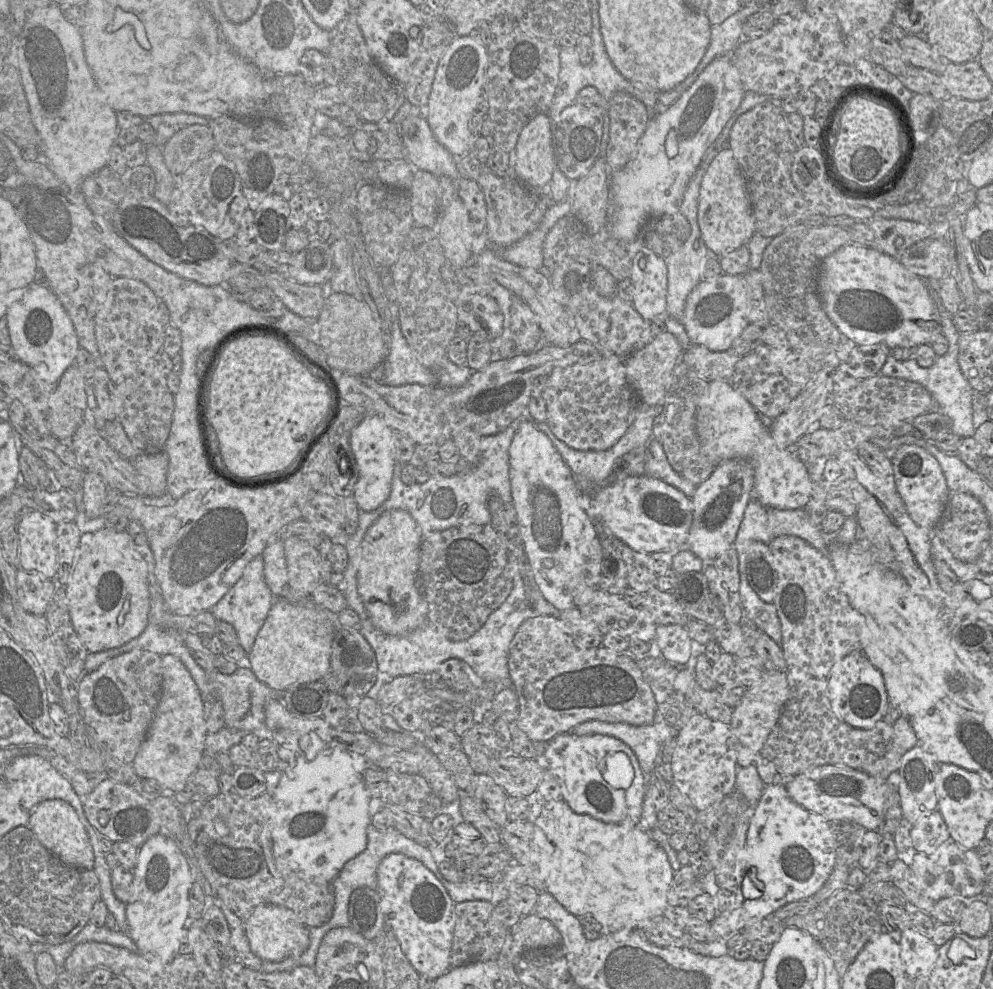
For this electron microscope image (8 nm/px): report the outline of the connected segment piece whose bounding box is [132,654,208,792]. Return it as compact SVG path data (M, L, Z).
M171 654L161 657L163 680L159 702L146 738L138 750L132 766L140 779L154 779L166 791L178 792L184 788L188 778L198 769L200 760L205 753L205 739L208 733L201 691L191 673L178 657Z

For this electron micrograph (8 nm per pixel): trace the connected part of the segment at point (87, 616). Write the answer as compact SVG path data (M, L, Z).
M102 528L96 531L83 530L80 538L80 543L76 549L73 560L73 571L66 586L67 605L71 618L72 625L80 637L81 641L89 652L100 652L109 650L111 648L118 648L130 640L138 637L150 623L150 609L151 609L151 591L148 581L147 564L140 553L134 548L130 535L126 530L114 531Z

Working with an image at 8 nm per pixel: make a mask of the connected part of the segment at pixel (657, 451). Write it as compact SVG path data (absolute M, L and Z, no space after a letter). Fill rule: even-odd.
M651 439L646 445L645 474L660 479L692 497L697 485L677 474L669 464L662 445Z

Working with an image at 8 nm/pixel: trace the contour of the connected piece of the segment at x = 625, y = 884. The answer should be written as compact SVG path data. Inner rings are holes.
M562 733L549 742L544 742L542 766L557 780L561 799L552 800L542 806L542 811L533 822L533 845L538 855L539 877L536 889L545 888L568 912L579 917L590 914L600 921L603 929L599 935L620 930L635 930L642 922L663 915L668 903L667 894L674 870L663 848L648 832L637 827L642 813L642 804L649 784L634 752L621 740L602 734L574 735ZM623 752L629 759L634 777L627 789L610 786L604 779L605 758L609 753Z

